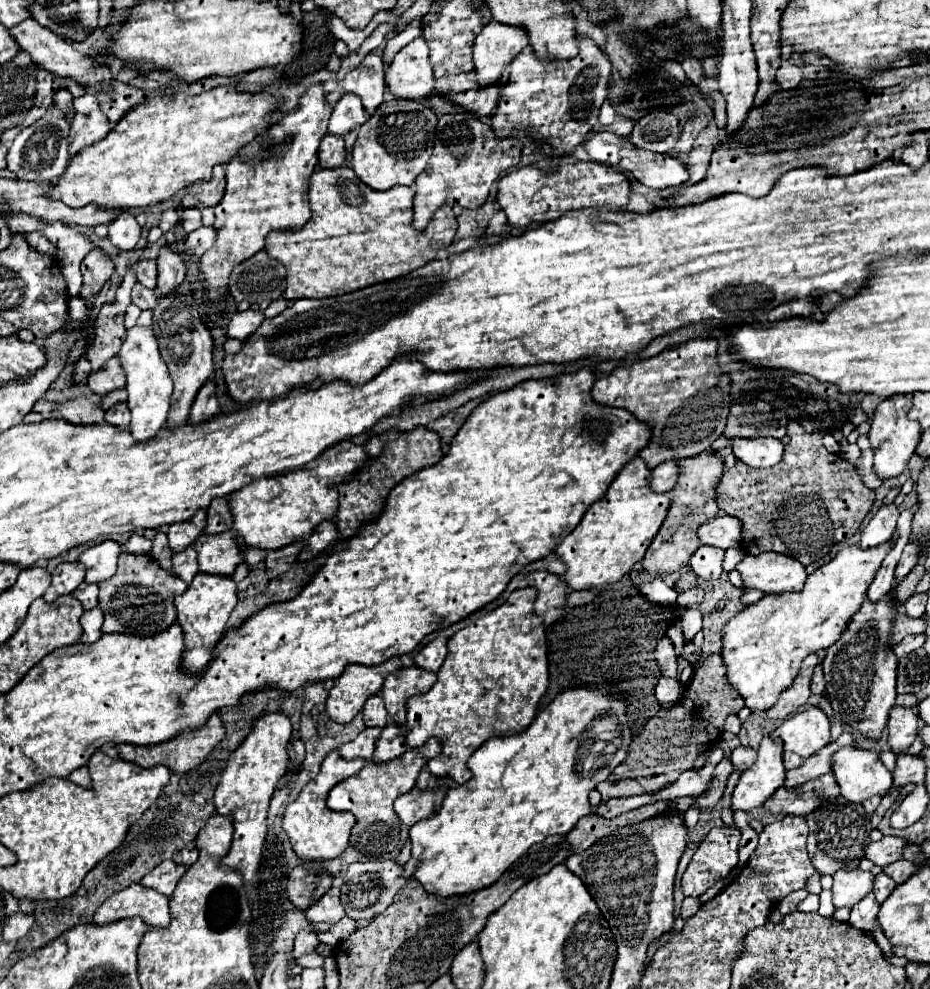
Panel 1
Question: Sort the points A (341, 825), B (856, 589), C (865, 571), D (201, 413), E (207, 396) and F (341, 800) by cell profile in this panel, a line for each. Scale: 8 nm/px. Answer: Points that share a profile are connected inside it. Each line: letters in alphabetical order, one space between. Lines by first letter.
A
B C
D E
F

